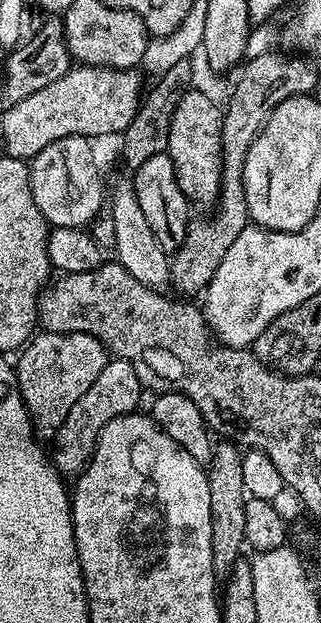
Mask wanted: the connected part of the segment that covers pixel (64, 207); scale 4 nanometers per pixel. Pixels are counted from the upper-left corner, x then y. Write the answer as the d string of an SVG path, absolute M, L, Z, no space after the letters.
M65 137L48 143L35 157L29 158L32 199L51 226L82 229L99 216L98 208L104 205L104 185L98 174L98 161L94 149L84 137Z

